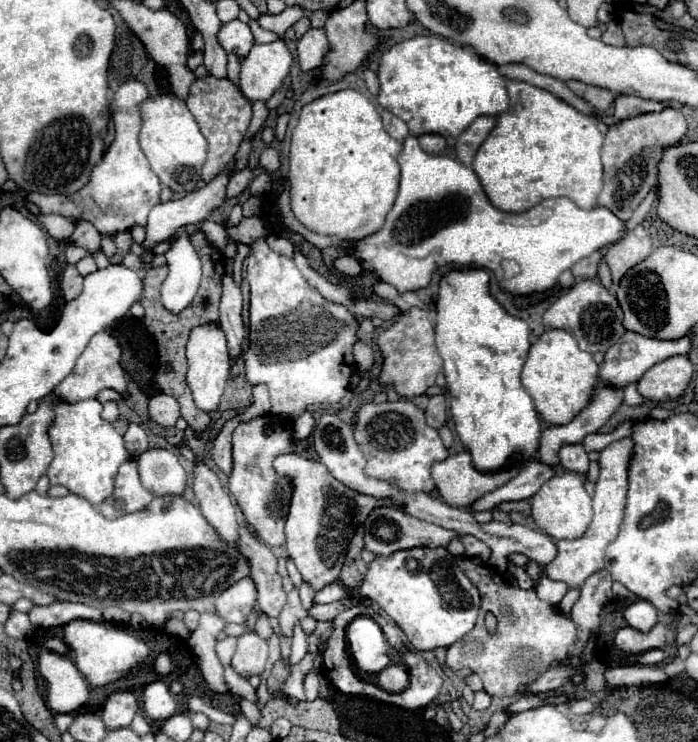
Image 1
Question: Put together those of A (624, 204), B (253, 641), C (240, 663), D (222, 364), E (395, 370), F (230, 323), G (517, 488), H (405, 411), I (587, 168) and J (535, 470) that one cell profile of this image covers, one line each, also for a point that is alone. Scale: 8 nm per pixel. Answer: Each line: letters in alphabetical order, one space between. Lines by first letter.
A
B C
D
E
F
G J
H
I

